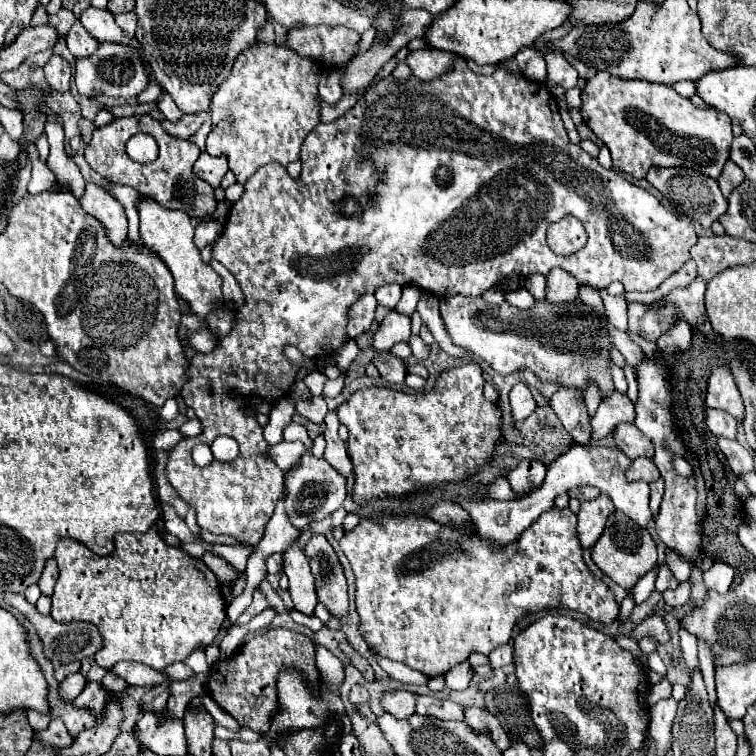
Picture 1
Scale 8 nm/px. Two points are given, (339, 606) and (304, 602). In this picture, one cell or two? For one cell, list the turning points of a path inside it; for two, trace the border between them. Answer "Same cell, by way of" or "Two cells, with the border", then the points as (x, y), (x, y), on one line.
Two cells, with the border (305, 548), (304, 551), (306, 557), (308, 558), (309, 566), (311, 567), (311, 572), (314, 576), (314, 585), (317, 593), (318, 603)

